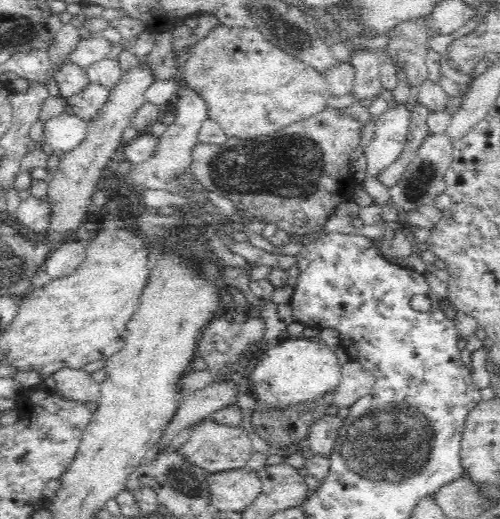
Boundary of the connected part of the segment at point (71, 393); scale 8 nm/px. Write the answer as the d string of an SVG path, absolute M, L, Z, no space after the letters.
M63 368L54 373L56 392L63 397L77 402L94 402L101 400L101 385L93 381L84 369Z

